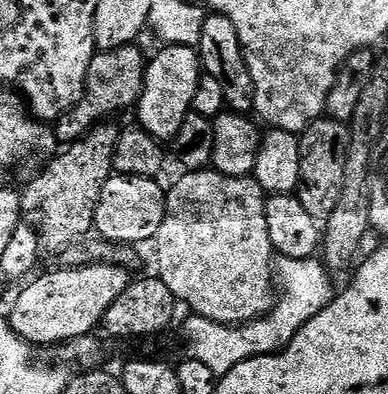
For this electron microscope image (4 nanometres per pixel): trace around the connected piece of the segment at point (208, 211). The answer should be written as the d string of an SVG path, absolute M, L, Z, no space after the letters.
M204 169L202 171L187 171L176 181L167 191L167 204L165 205L165 221L161 221L161 229L157 229L153 240L155 247L155 263L159 266L157 278L165 281L169 285L169 293L180 304L183 303L188 308L188 312L205 317L209 321L218 323L248 323L254 319L259 319L263 315L269 314L275 305L277 298L277 288L273 282L273 248L269 241L269 221L267 220L268 196L261 189L261 185L253 177L242 179L241 177L229 177L222 175L220 171L214 169Z

